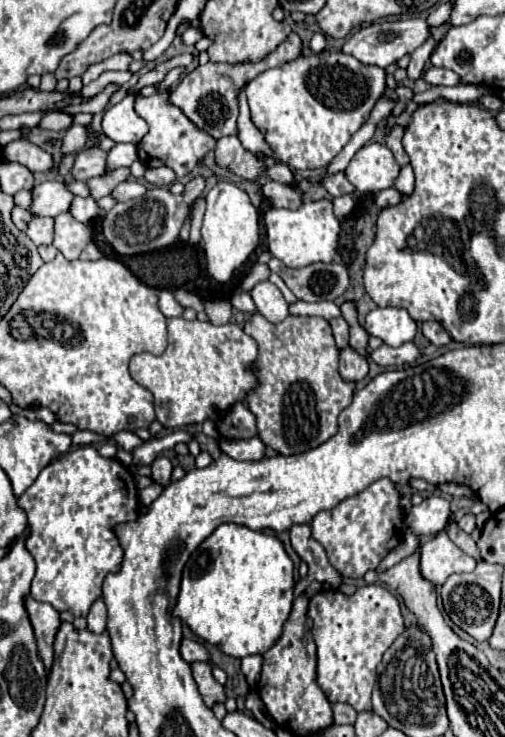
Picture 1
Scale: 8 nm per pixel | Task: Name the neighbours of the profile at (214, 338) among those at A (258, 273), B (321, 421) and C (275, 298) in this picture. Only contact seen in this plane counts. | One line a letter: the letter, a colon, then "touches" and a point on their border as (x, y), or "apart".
A: apart
B: touches (253, 361)
C: apart

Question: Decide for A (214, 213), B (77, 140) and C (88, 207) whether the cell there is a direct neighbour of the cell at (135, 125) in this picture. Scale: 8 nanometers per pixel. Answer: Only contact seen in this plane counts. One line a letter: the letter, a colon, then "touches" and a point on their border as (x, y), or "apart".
A: apart
B: apart
C: apart

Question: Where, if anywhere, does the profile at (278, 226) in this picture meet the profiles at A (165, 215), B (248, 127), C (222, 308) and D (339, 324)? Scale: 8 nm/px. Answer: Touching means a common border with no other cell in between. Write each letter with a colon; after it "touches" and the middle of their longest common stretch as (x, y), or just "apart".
A: apart
B: apart
C: apart
D: apart

